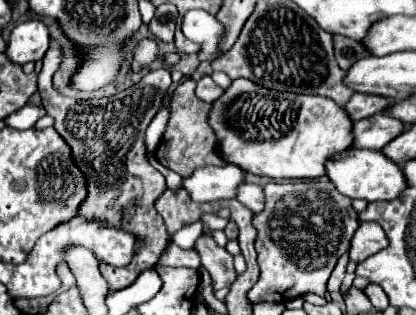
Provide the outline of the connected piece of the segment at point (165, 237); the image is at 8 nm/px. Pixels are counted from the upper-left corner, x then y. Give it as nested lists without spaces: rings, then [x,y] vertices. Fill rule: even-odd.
[[[50,43],[50,49],[44,55],[44,67],[38,75],[38,93],[46,113],[54,119],[54,129],[66,141],[72,151],[72,161],[86,177],[86,199],[80,203],[80,217],[90,223],[108,223],[110,227],[120,227],[134,235],[136,241],[144,245],[136,251],[134,259],[126,267],[114,267],[104,261],[100,263],[100,273],[108,281],[110,293],[130,287],[144,269],[150,269],[158,263],[164,249],[170,245],[170,235],[166,231],[164,219],[156,213],[154,201],[166,189],[164,175],[156,171],[146,159],[144,139],[122,139],[124,135],[144,135],[148,123],[162,107],[162,97],[168,91],[172,79],[170,71],[160,67],[142,77],[140,83],[124,89],[112,97],[76,101],[60,95],[52,87],[52,75],[60,63],[58,43]],[[122,167],[126,173],[122,173]]]

